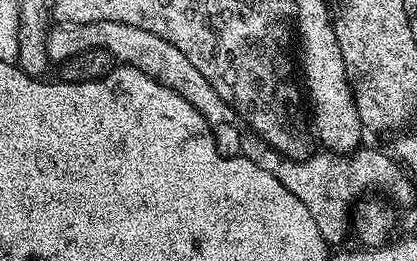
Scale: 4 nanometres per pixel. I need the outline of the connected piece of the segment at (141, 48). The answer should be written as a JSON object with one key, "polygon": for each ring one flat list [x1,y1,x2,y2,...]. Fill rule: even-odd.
{"polygon":[[57,22,50,27,46,46,50,61,57,66,75,54,83,54,83,50,102,48,112,54,114,61,137,68,152,80,158,80,163,86,187,98,187,102,191,102,191,106,195,106,195,110,203,114,209,125,229,124,235,120,233,107,223,102,219,94,215,94,215,86,211,86,211,82,207,82,207,78,203,78,203,74,199,74,199,70,191,66,187,54,180,52,171,42,159,38,159,34,151,34,151,30,139,30,139,26,127,26,123,22,87,22,86,24]]}

